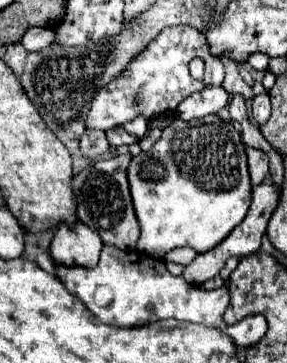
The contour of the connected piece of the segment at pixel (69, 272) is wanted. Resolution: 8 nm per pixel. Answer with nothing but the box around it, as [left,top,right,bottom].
[56,245,266,347]

